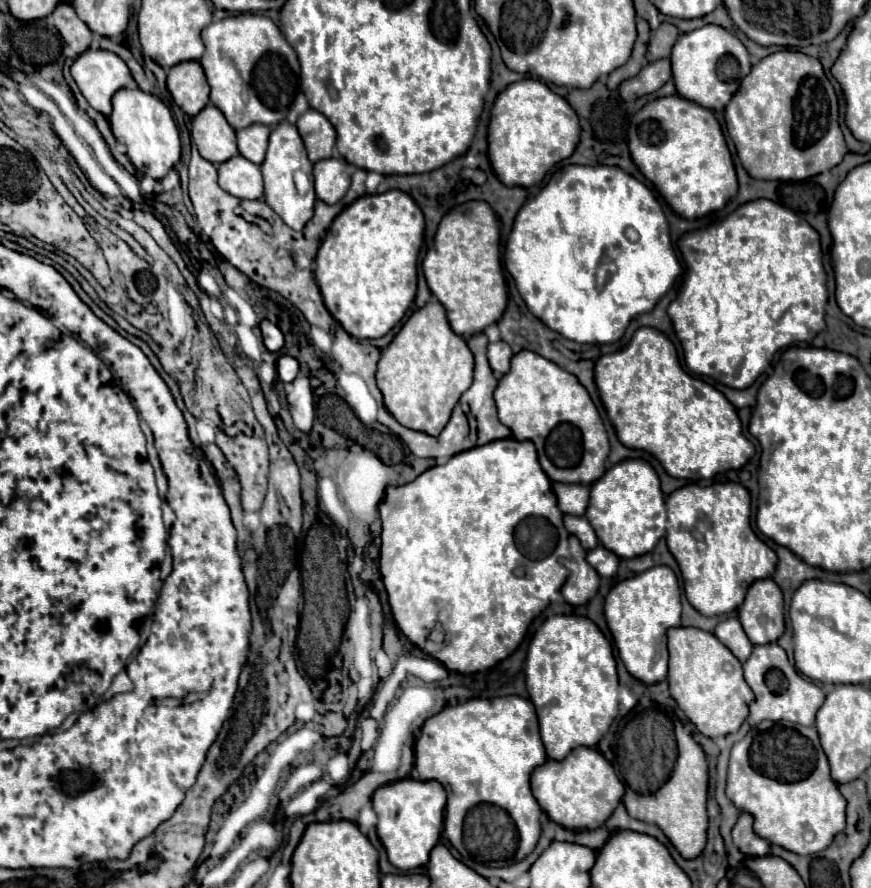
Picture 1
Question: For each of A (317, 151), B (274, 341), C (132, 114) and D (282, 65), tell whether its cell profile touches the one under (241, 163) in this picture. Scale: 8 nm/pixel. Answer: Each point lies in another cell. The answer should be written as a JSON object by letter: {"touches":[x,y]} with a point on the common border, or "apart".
{"A":"apart","B":"apart","C":"apart","D":"apart"}

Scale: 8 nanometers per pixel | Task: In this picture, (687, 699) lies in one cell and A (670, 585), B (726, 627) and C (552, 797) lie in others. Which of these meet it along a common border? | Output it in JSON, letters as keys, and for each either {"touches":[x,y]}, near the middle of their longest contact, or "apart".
{"A":{"touches":[668,649]},"B":{"touches":[727,648]},"C":"apart"}

